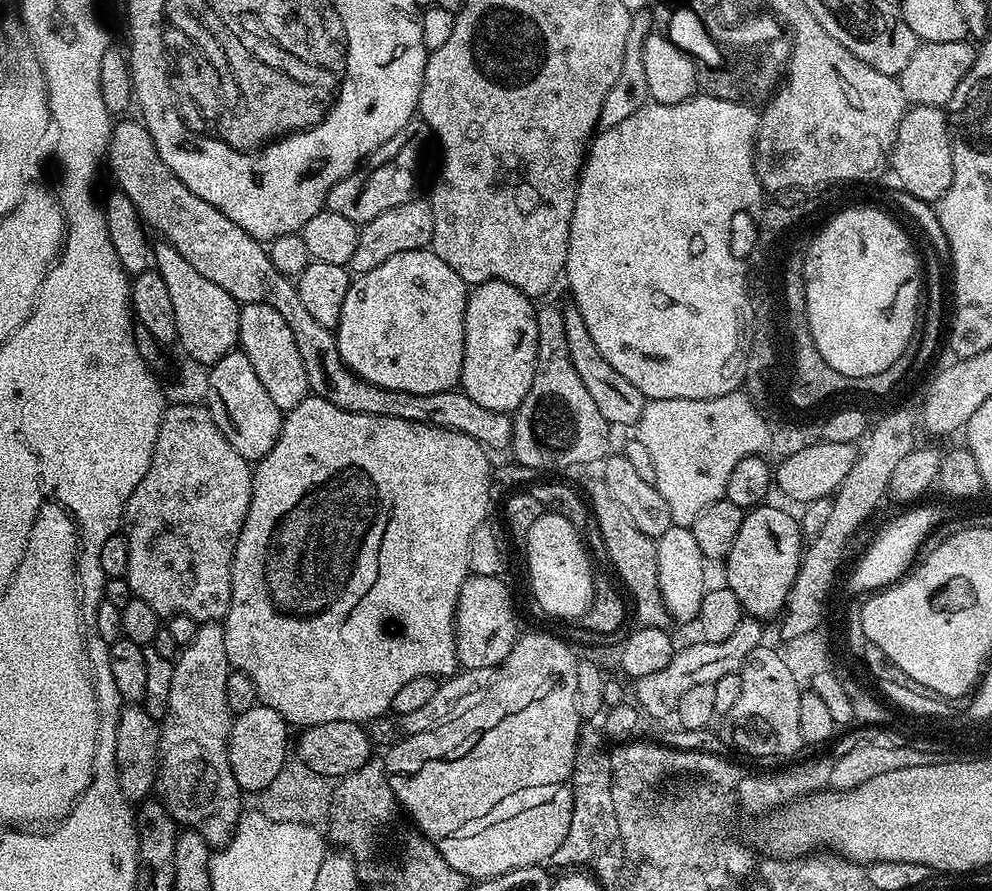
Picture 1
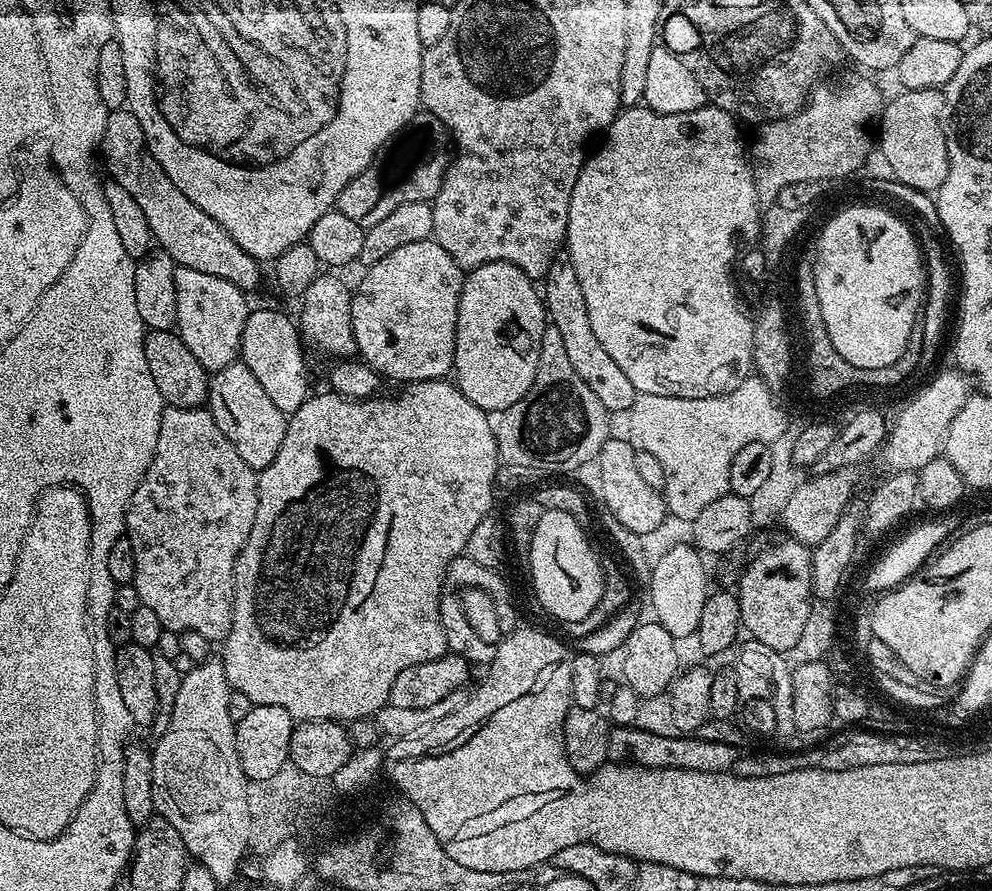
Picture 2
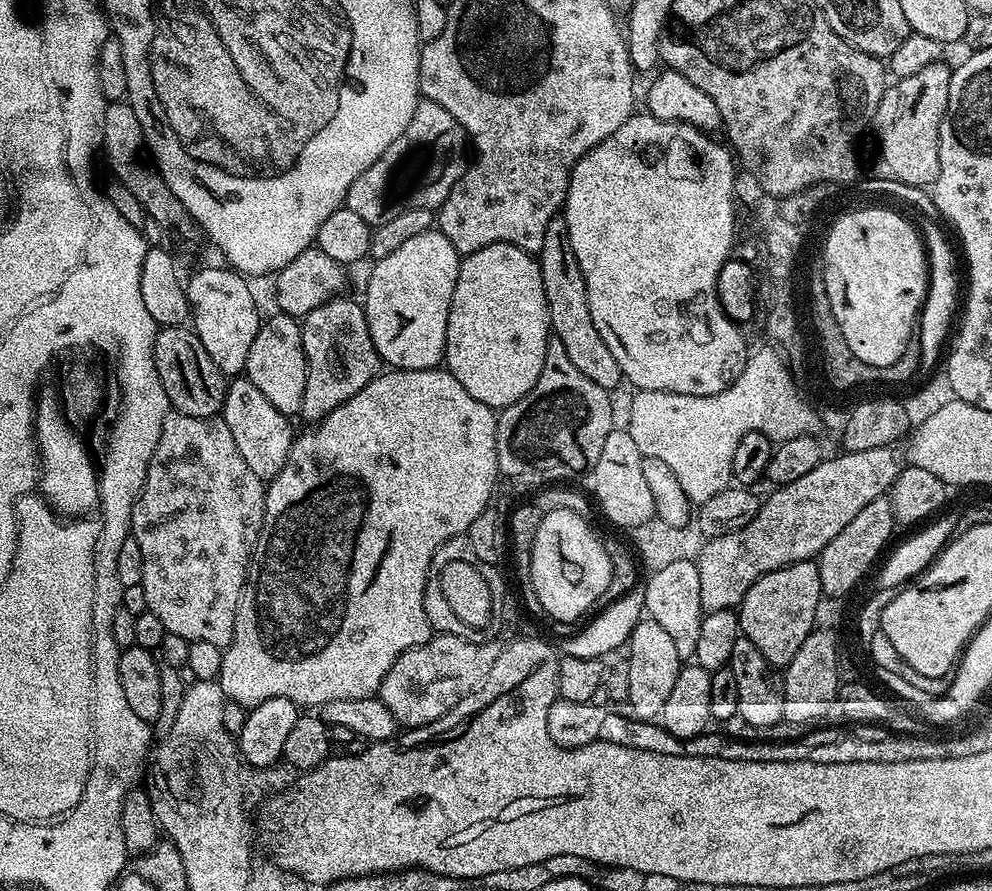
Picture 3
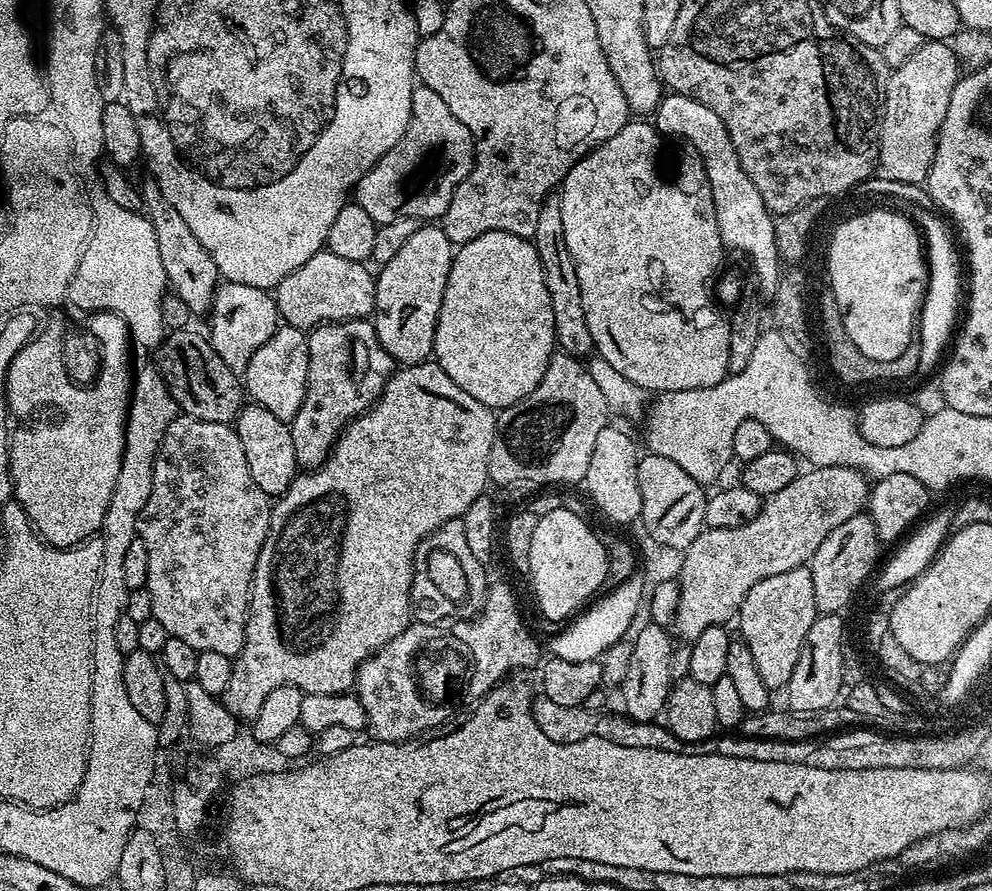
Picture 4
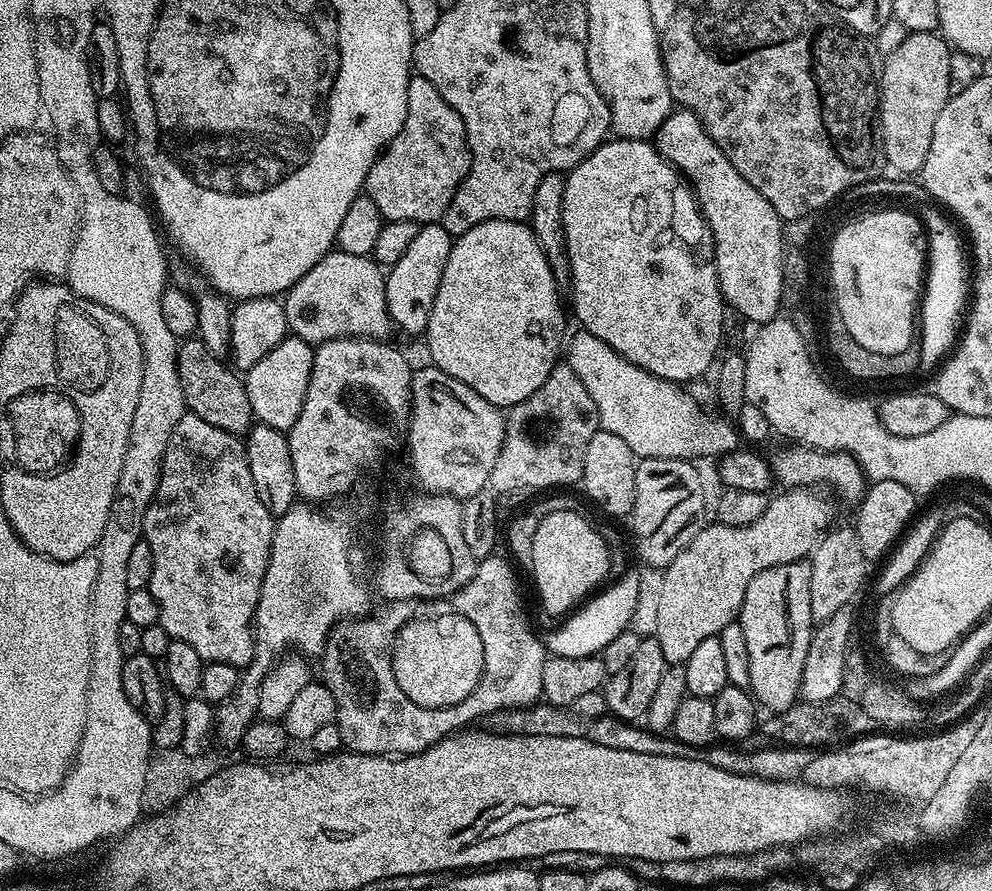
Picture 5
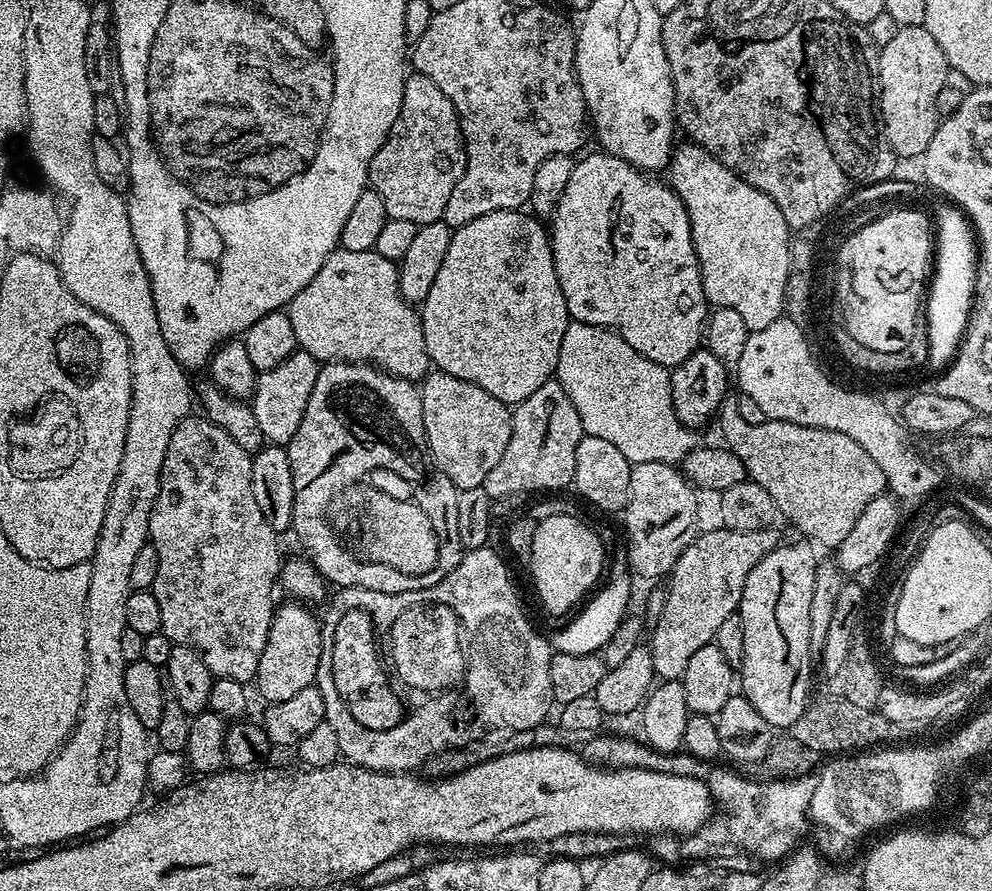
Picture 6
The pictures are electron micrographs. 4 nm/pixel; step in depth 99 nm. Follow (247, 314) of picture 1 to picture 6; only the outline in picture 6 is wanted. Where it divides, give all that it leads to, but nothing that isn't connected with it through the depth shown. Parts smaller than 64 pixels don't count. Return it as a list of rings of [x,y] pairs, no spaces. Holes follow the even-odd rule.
[[[297,350],[286,358],[286,362],[278,362],[274,370],[257,375],[256,389],[252,391],[250,403],[268,444],[287,446],[294,438],[302,422],[302,414],[306,414],[306,402],[310,402],[310,393],[314,391],[314,382],[318,382],[321,367],[321,361],[315,360],[309,352]]]

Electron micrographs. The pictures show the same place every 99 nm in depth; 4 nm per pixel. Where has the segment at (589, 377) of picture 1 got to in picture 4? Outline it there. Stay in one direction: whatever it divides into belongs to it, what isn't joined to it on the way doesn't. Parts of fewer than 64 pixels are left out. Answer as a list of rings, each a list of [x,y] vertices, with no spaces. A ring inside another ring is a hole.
[[[559,195],[547,196],[538,210],[538,227],[531,239],[542,262],[546,290],[550,290],[550,307],[554,310],[556,343],[563,351],[577,358],[593,355],[594,345],[590,338],[590,326],[586,326],[586,310],[582,310],[582,290],[578,290],[578,270],[574,270],[574,258],[566,250],[566,230],[562,227],[562,202]]]

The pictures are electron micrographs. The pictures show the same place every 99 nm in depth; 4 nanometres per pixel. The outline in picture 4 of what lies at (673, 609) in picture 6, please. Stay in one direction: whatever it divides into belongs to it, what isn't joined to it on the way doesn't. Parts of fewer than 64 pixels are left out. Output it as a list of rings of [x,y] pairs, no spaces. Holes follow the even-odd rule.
[[[809,467],[790,486],[767,497],[760,505],[758,518],[746,522],[746,526],[730,530],[705,527],[684,552],[684,565],[678,577],[680,597],[674,617],[675,635],[680,635],[681,641],[691,642],[705,630],[727,625],[727,620],[739,613],[744,596],[762,578],[774,578],[774,574],[805,567],[830,530],[842,526],[846,518],[861,515],[869,491],[869,477],[859,468]]]

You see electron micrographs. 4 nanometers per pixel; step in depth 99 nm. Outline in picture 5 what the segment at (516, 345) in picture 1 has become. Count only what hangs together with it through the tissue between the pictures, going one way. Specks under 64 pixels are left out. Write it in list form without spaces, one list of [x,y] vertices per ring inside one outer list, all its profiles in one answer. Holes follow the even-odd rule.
[[[487,220],[462,234],[453,243],[452,253],[442,270],[442,282],[438,286],[438,294],[434,298],[434,306],[430,314],[426,341],[428,340],[428,352],[432,355],[431,363],[440,368],[450,378],[458,378],[470,390],[482,394],[486,402],[490,402],[495,408],[507,410],[513,408],[516,404],[526,402],[530,394],[534,394],[544,385],[550,370],[561,359],[562,348],[560,352],[560,343],[564,340],[564,308],[560,305],[560,292],[554,274],[546,262],[544,252],[540,249],[540,243],[535,234],[532,233],[531,227],[527,223],[519,220]]]

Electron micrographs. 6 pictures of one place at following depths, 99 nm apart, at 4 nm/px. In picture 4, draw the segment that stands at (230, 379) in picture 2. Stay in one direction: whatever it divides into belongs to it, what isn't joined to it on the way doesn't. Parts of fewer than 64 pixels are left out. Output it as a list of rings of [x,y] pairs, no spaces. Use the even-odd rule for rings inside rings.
[[[251,402],[245,403],[236,415],[234,427],[238,442],[242,442],[242,450],[246,450],[246,466],[250,466],[250,474],[258,490],[262,490],[269,498],[280,497],[298,474],[291,427],[285,421],[274,418],[270,410]]]

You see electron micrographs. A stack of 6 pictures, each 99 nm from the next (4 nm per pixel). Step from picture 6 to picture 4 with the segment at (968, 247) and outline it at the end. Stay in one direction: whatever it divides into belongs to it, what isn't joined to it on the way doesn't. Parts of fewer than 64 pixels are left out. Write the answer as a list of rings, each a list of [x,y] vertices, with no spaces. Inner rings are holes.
[[[920,204],[908,210],[909,219],[914,221],[920,229],[927,260],[926,289],[918,316],[918,337],[921,344],[917,371],[919,375],[932,371],[943,350],[945,353],[958,324],[958,306],[960,304],[961,307],[962,304],[962,292],[960,296],[960,272],[963,273],[964,270],[962,258],[961,256],[959,258],[956,246],[945,224],[936,216],[938,214],[933,209],[930,210]]]

